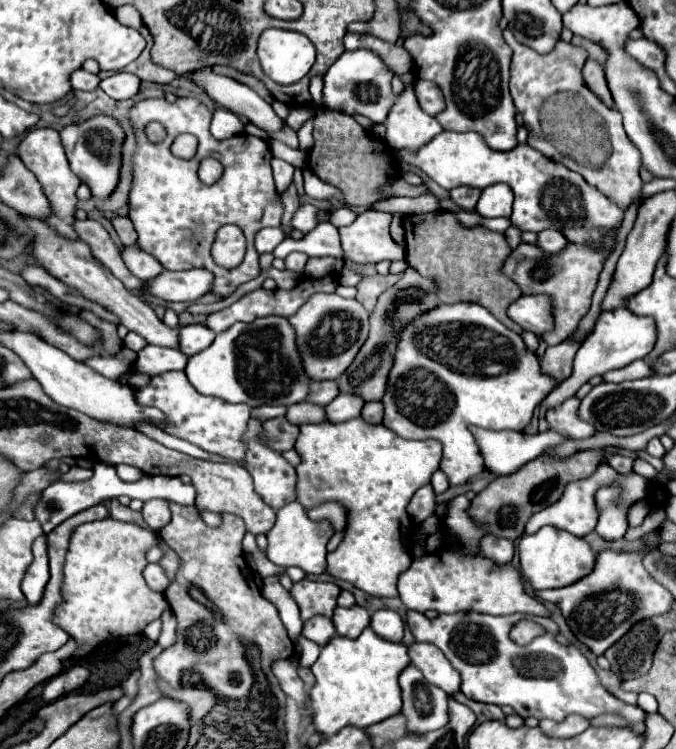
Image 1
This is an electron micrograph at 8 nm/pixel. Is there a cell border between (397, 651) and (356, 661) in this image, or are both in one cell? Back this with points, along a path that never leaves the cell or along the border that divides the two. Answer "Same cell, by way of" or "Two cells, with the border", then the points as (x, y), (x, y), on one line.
Same cell, by way of (378, 654), (366, 659)

